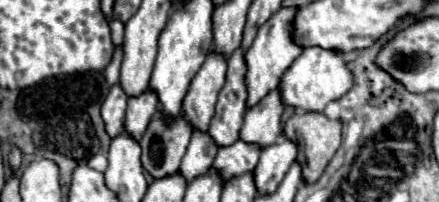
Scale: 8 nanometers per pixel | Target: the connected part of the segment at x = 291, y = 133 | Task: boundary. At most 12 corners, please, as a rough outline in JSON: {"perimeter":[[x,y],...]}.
{"perimeter":[[296,112],[284,136],[298,146],[306,184],[318,182],[340,148],[338,120]]}

